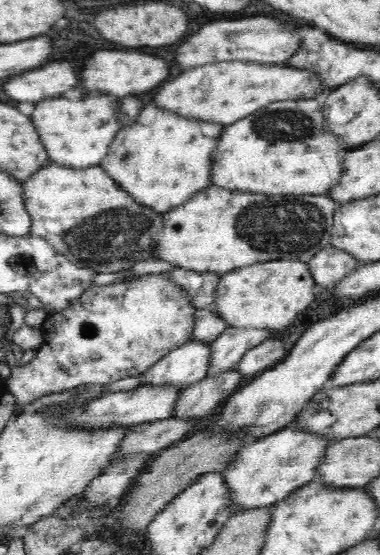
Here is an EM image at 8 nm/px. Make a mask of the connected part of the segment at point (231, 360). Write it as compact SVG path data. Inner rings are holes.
M226 328L220 337L209 343L207 377L228 375L237 368L242 356L252 346L272 337L269 331L260 329Z

